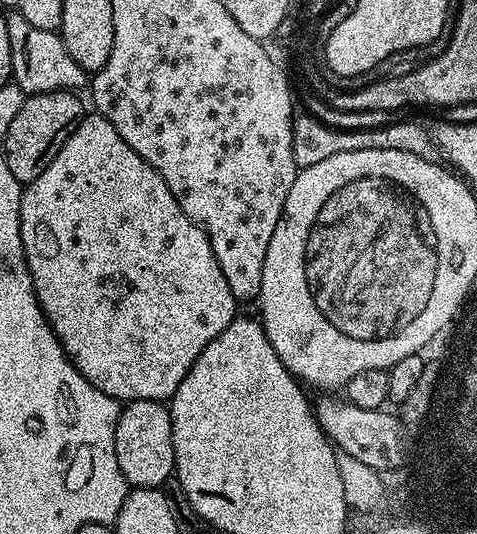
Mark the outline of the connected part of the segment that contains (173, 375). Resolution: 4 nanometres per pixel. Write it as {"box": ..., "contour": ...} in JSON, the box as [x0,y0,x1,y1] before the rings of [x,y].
{"box":[20,114,238,402],"contour":[[[99,114],[85,115],[80,125],[66,138],[66,146],[54,154],[54,162],[34,178],[20,193],[20,237],[24,247],[24,260],[28,264],[28,273],[32,279],[32,290],[36,293],[36,300],[44,311],[52,332],[60,339],[68,359],[72,361],[82,378],[90,382],[98,390],[110,394],[121,402],[134,400],[171,401],[178,390],[182,378],[194,366],[198,354],[230,326],[232,320],[237,319],[238,301],[230,290],[230,282],[226,282],[226,274],[222,274],[222,266],[218,266],[218,258],[214,258],[214,250],[210,246],[208,236],[193,222],[191,218],[178,206],[174,194],[170,194],[170,186],[159,174],[153,170],[143,158],[110,126],[108,119]]]}

